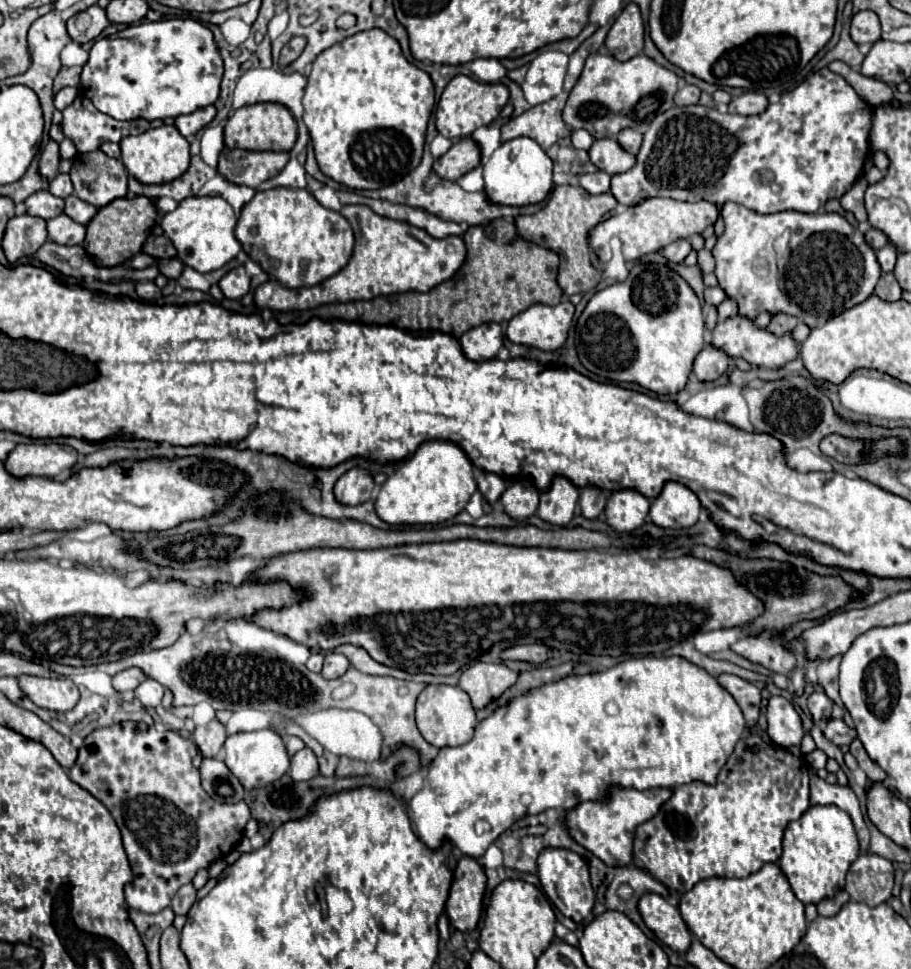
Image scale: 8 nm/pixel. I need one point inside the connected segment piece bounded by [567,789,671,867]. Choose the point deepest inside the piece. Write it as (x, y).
(606, 828)

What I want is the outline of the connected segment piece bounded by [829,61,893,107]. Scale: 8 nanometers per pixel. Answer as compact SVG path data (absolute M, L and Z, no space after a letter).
M833 61L833 63L829 65L829 69L835 71L835 73L839 73L839 75L843 75L845 81L849 81L849 85L859 93L859 97L861 97L865 103L873 105L873 107L877 107L877 105L887 103L887 101L893 99L893 91L891 91L889 85L885 85L885 83L881 83L881 81L875 81L875 79L869 79L869 77L853 71L853 69L851 69L849 65L845 65L843 61Z

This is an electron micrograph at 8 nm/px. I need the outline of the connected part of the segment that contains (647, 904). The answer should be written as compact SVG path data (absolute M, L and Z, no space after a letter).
M647 893L639 899L639 913L643 915L645 925L673 951L687 953L691 947L693 935L687 929L685 921L677 907L669 905L661 895Z

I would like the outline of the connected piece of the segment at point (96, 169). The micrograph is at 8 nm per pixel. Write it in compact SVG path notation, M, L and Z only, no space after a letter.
M101 149L77 153L73 157L71 181L75 185L75 195L97 209L127 195L125 165L119 159L107 157Z

